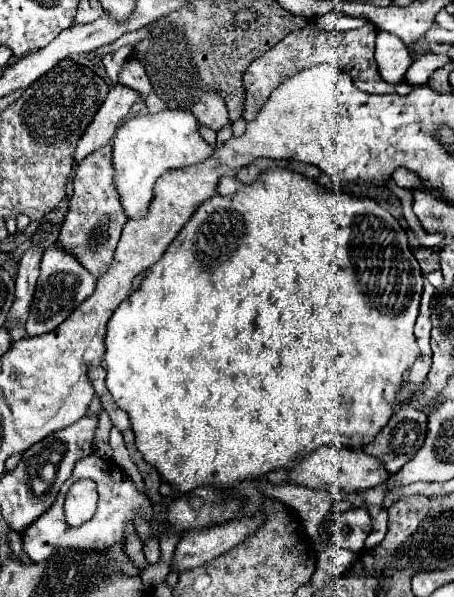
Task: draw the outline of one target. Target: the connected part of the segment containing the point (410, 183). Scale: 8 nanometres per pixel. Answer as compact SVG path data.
M400 168L398 172L394 172L392 178L394 178L394 182L396 182L400 188L406 188L406 190L418 186L418 178L412 176L412 172L406 172L404 168Z

